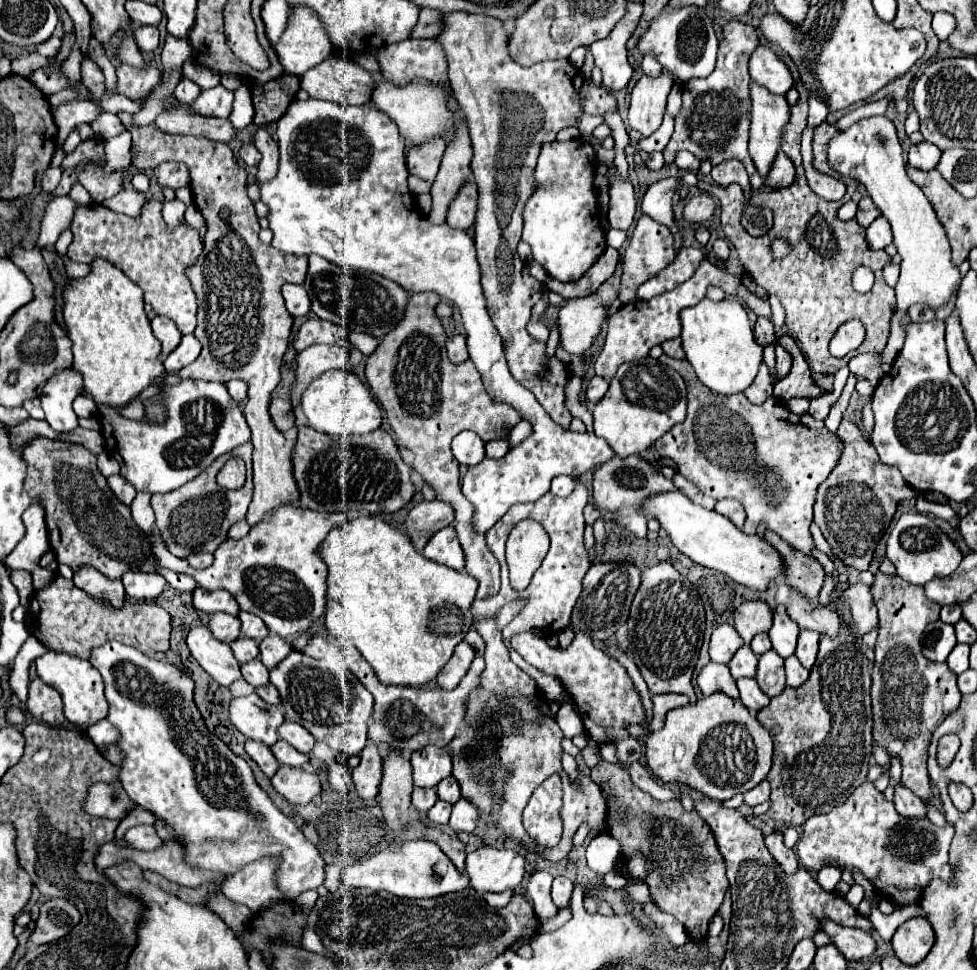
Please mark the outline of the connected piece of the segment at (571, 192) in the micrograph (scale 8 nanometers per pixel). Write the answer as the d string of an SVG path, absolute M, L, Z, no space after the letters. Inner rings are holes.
M554 141L554 145L546 145L540 153L540 189L526 203L522 241L530 243L532 257L558 281L578 281L606 249L594 191L594 157L592 145L584 141Z

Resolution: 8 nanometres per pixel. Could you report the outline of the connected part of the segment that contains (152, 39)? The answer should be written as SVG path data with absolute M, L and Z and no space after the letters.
M136 27L134 39L136 39L136 45L140 47L142 53L144 51L154 51L160 45L158 27Z

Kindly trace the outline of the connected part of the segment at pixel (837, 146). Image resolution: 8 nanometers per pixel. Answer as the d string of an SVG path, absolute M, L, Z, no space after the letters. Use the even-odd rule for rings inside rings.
M884 115L868 117L840 131L828 143L828 165L840 175L860 181L892 225L894 245L902 255L902 271L896 285L897 308L907 310L914 303L924 303L932 309L944 305L952 297L954 285L960 281L960 271L950 261L948 237L938 223L932 205L922 189L906 175L906 163L902 159L894 123Z

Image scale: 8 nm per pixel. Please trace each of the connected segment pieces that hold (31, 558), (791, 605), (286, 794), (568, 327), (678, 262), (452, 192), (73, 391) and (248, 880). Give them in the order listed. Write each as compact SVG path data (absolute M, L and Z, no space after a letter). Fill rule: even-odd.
M28 507L22 515L26 525L26 537L16 545L16 549L6 557L10 569L26 569L32 573L34 589L44 589L54 577L50 571L40 567L40 557L50 549L48 545L48 531L44 521L44 511Z
M780 583L778 593L776 593L776 603L786 605L790 617L800 625L800 629L814 629L814 631L824 631L824 633L838 633L840 629L840 619L832 609L822 609L814 607L816 601L808 601L800 597L794 589L788 585Z
M280 767L272 777L274 789L290 803L306 805L320 793L320 781L316 773L298 767Z
M588 297L568 299L558 313L562 345L568 353L584 355L596 341L606 323L608 309L602 301Z
M684 247L680 251L680 255L662 273L658 273L658 277L650 277L650 281L646 281L646 285L640 285L638 299L648 301L652 297L672 291L676 285L688 281L704 259L708 259L708 253L704 249Z
M458 119L454 139L450 141L448 149L444 151L440 171L436 181L432 183L432 211L430 221L442 223L446 221L446 209L450 201L456 197L460 185L470 179L470 161L472 161L472 143L468 135L468 125L464 119Z
M74 369L58 371L56 377L50 377L42 391L42 407L46 421L56 433L64 433L78 427L78 417L72 409L72 401L82 389L82 377Z
M278 859L270 861L254 861L230 875L222 883L222 893L240 905L246 905L250 911L260 909L262 905L270 905L270 901L286 901L278 887L274 887L274 869L278 867Z

